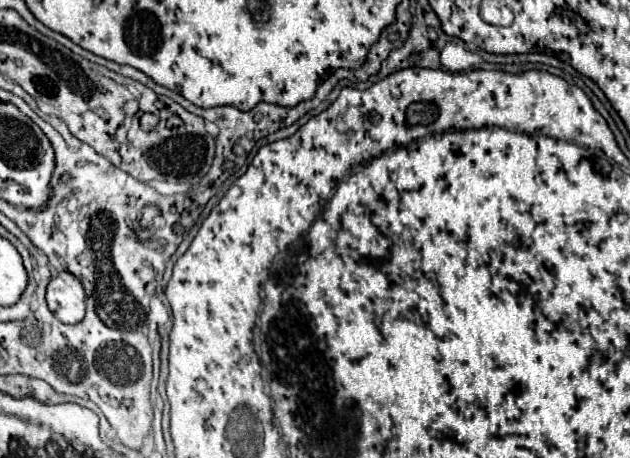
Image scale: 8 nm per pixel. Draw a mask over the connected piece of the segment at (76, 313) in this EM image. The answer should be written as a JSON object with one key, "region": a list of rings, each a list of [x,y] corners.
{"region":[[[61,272],[47,286],[47,304],[63,324],[79,324],[85,316],[85,292],[81,282],[73,274]]]}

